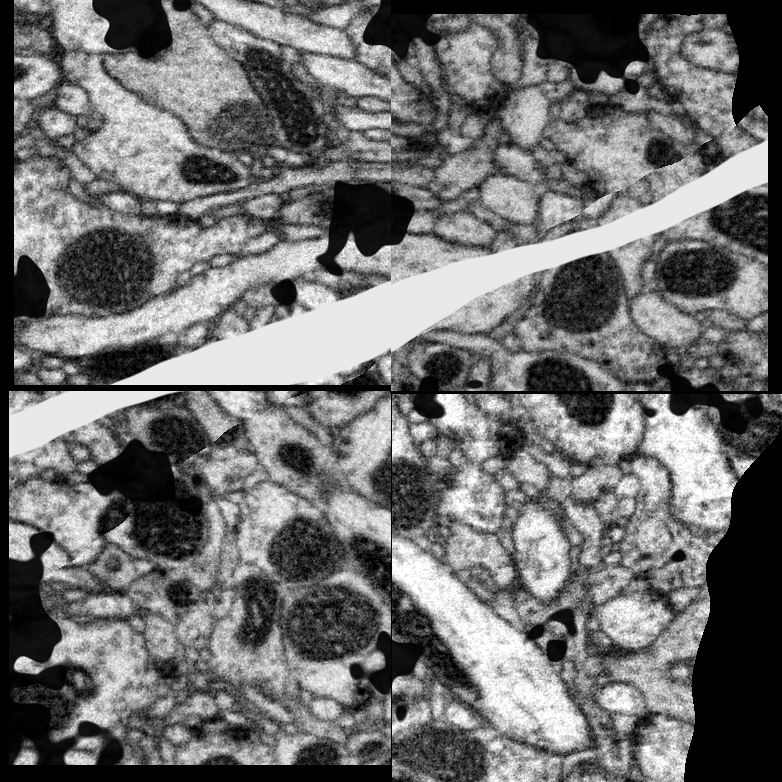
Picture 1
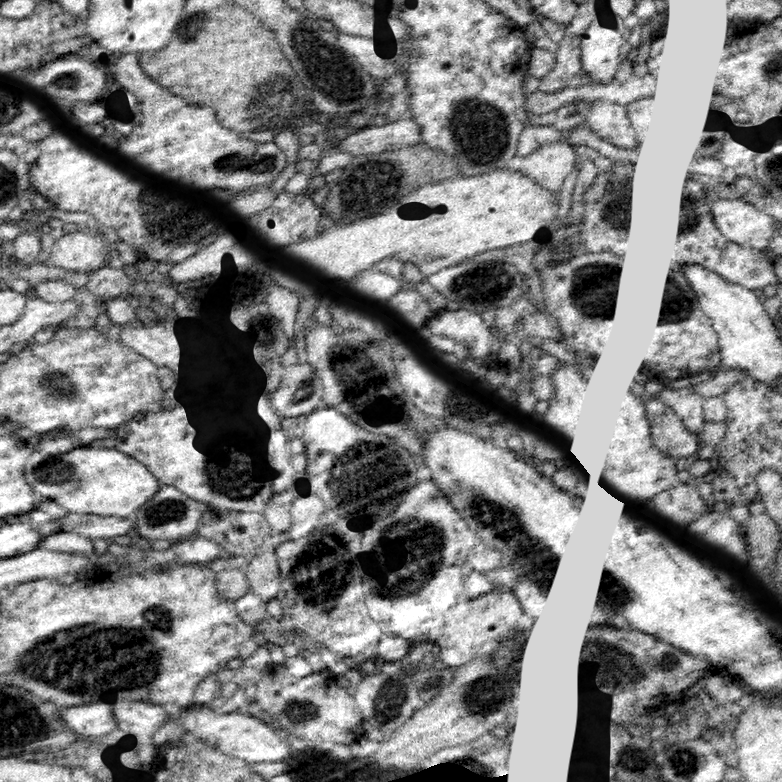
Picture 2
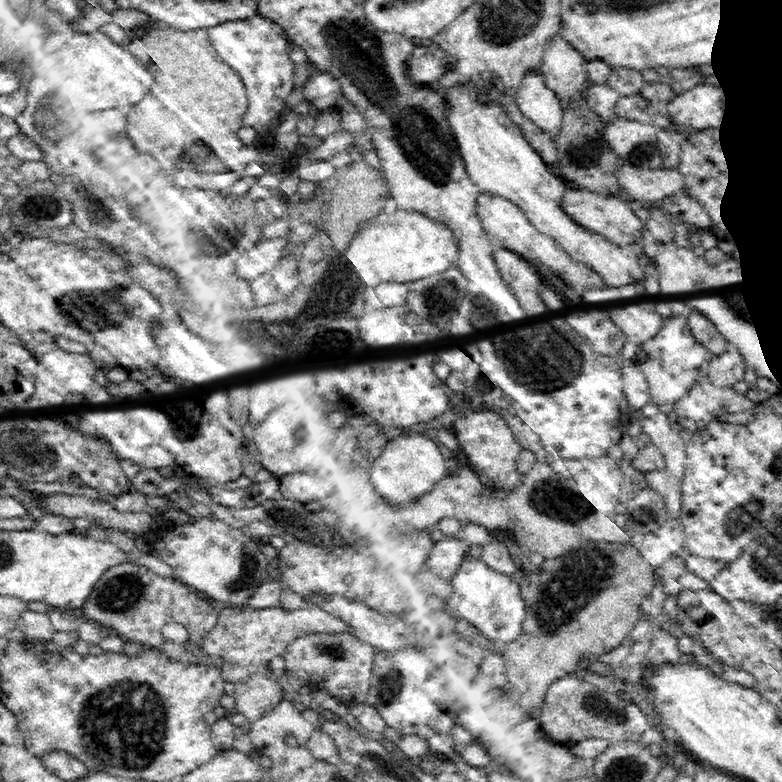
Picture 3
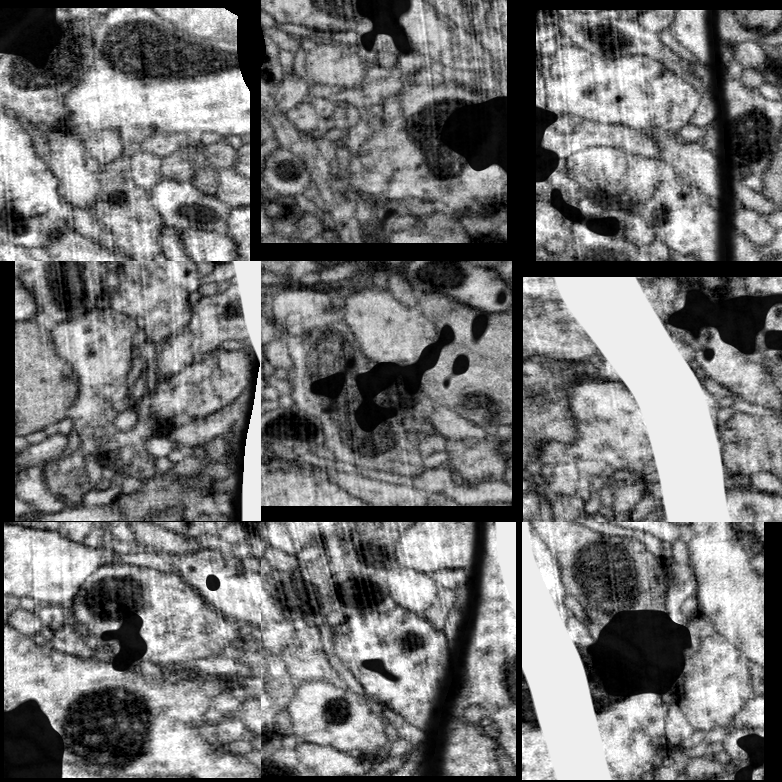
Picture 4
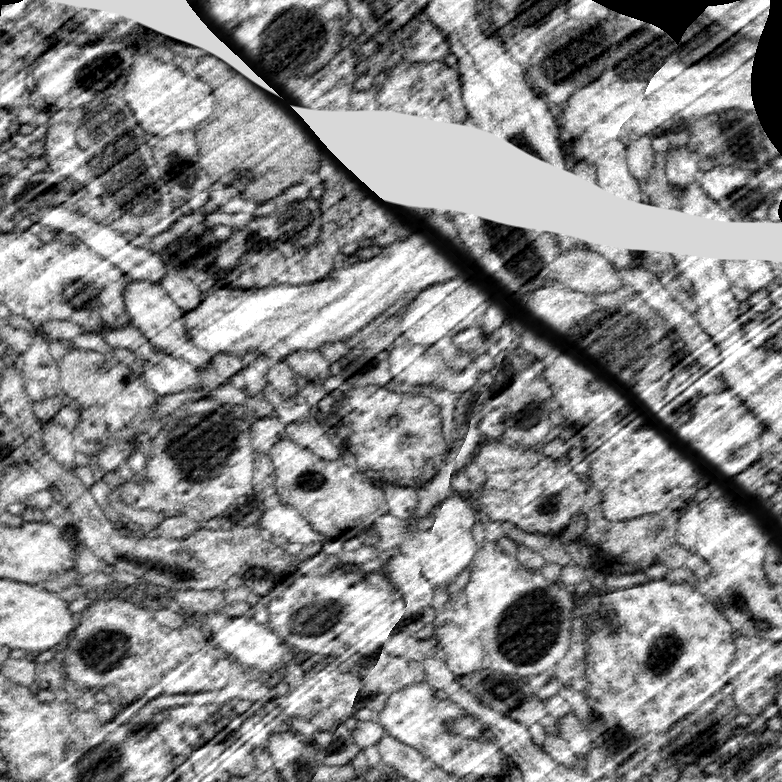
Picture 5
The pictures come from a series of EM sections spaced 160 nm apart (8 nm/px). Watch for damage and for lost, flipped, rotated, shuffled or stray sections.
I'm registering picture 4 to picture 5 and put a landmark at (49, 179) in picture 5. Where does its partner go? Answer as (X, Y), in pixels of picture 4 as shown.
(277, 417)

